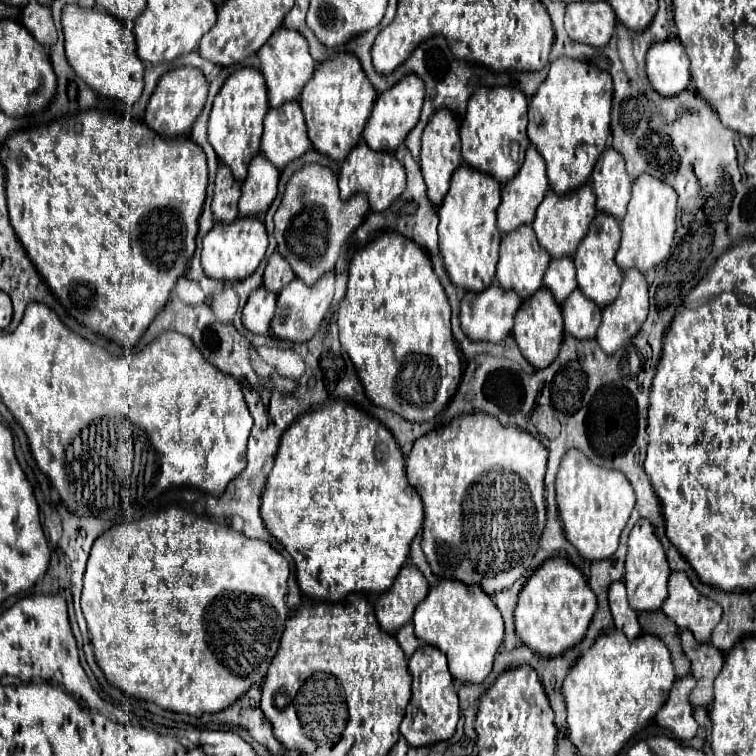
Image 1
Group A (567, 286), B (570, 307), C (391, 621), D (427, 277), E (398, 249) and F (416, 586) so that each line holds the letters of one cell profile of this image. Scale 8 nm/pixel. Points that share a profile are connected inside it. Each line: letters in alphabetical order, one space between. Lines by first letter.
A
B
C F
D E

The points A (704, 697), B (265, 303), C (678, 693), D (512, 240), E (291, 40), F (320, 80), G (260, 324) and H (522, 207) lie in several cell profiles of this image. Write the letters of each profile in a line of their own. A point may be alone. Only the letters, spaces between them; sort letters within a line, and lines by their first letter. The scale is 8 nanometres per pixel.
A
B G
C
D
E
F
H

